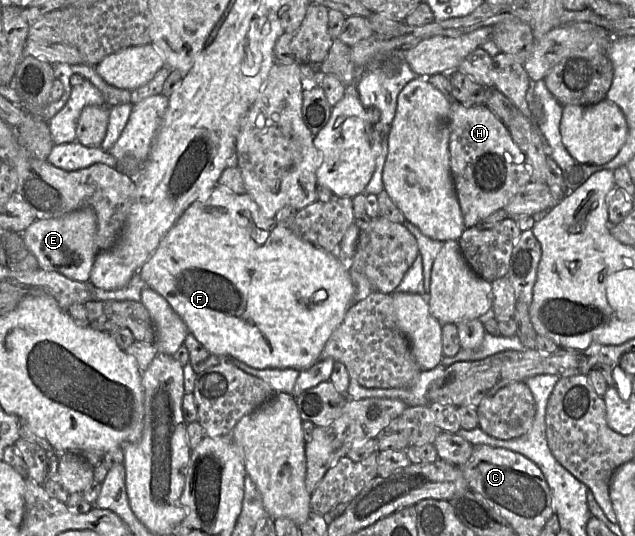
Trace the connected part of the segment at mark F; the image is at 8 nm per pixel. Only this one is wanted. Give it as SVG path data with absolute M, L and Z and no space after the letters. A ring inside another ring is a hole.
M219 185L205 197L194 201L180 216L168 233L162 238L159 246L139 270L146 285L167 300L172 309L185 322L189 333L212 354L225 359L237 359L257 369L307 370L319 361L319 356L335 329L342 323L348 309L353 303L355 287L349 270L352 261L344 265L335 252L327 252L308 241L297 237L291 229L281 225L275 218L263 215L255 200L247 193L236 194Z

